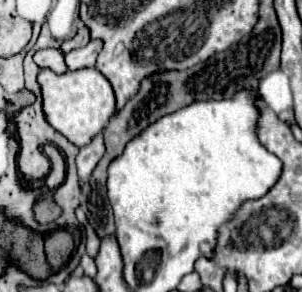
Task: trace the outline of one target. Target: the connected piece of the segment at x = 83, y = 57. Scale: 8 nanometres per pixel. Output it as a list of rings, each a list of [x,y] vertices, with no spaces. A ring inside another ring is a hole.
[[[91,40],[87,46],[83,46],[79,50],[71,50],[69,54],[65,54],[69,70],[81,70],[81,68],[95,66],[95,60],[101,52],[101,46],[103,46],[101,40]]]

